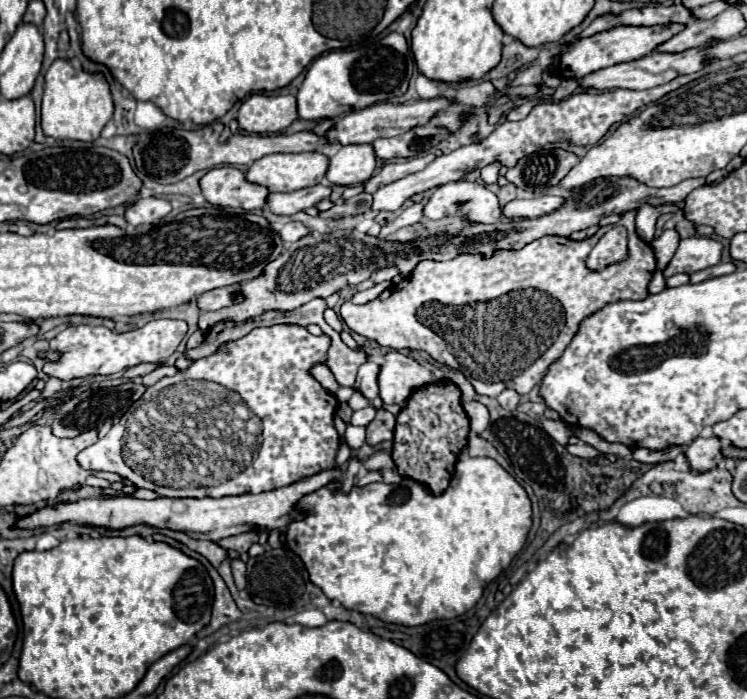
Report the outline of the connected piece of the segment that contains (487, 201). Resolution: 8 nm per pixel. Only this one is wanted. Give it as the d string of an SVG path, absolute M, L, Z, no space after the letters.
M471 181L441 185L433 191L423 207L427 219L443 219L459 215L469 223L495 223L501 219L501 207L489 189Z

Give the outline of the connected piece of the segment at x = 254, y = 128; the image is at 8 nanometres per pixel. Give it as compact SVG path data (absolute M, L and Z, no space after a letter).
M249 95L239 109L239 127L247 133L271 135L287 129L297 119L297 99L293 95Z

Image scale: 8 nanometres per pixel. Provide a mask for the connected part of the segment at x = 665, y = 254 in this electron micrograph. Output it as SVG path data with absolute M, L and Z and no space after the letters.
M665 230L663 234L651 242L655 259L657 259L657 269L665 269L671 261L671 257L675 255L675 249L679 247L679 233L675 230Z

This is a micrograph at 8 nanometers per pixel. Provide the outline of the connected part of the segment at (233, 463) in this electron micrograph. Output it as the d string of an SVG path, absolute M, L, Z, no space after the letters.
M273 325L253 329L243 339L231 341L215 355L197 359L187 371L181 371L181 377L187 381L151 395L145 393L139 405L131 405L125 413L125 427L114 423L103 439L77 455L77 461L83 469L113 471L135 487L155 491L159 497L261 493L329 469L335 465L337 455L337 429L333 417L339 399L307 373L309 367L325 357L327 349L329 339L325 335L315 337L305 327Z

